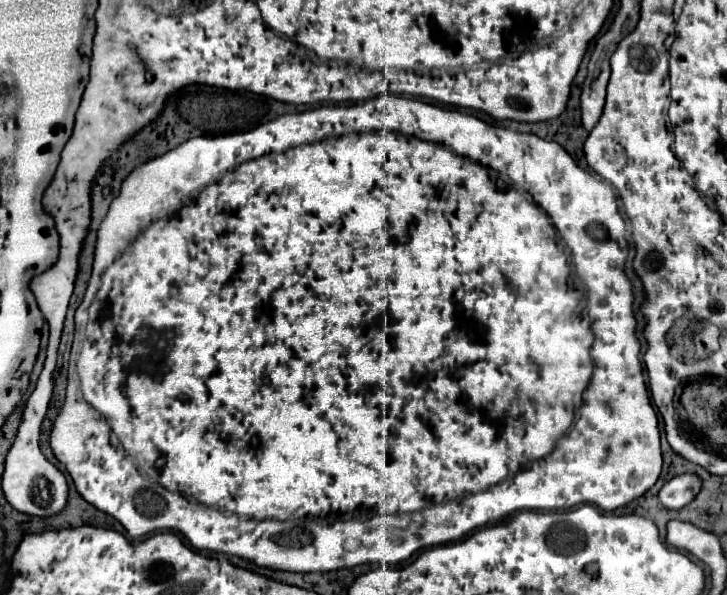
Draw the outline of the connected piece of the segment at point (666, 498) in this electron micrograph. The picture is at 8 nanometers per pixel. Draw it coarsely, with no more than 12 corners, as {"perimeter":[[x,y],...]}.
{"perimeter":[[675,476],[659,490],[659,502],[679,510],[695,498],[701,480]]}

